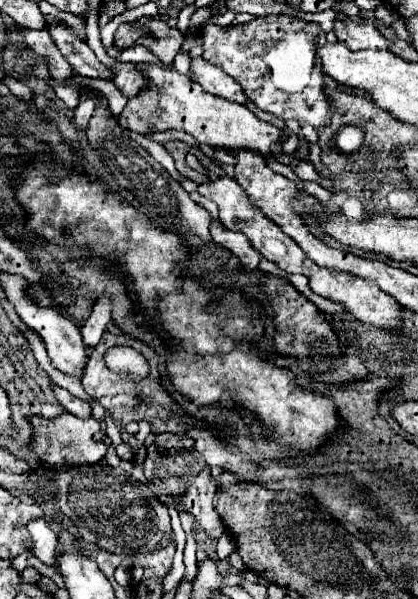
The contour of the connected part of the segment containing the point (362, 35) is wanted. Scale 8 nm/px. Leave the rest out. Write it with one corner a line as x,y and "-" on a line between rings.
372,22
368,24
334,24
334,32
338,36
340,44
346,44
350,50
386,50
390,48
390,40
382,36

